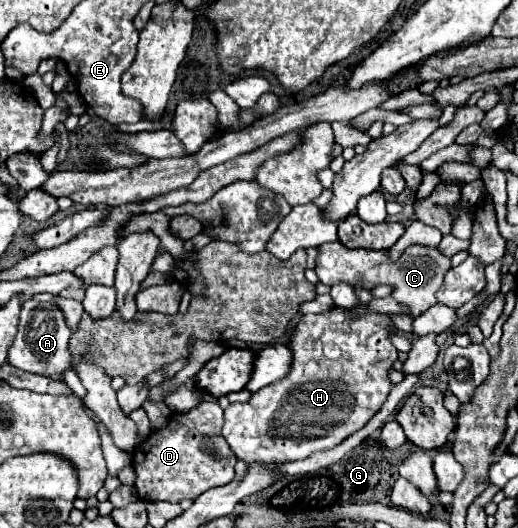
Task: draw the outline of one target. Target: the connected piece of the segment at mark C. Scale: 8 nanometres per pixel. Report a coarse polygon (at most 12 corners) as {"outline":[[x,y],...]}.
{"outline":[[318,246],[320,282],[394,286],[412,318],[436,304],[450,258],[410,246],[386,250]]}

